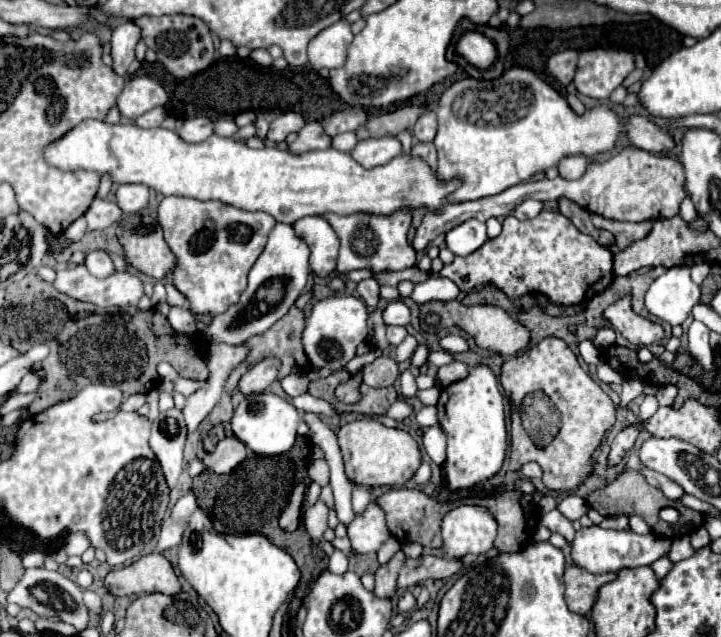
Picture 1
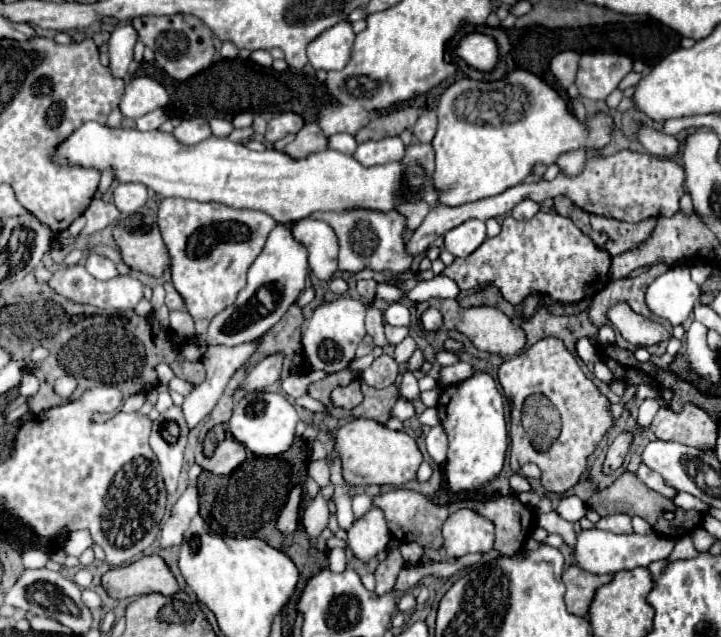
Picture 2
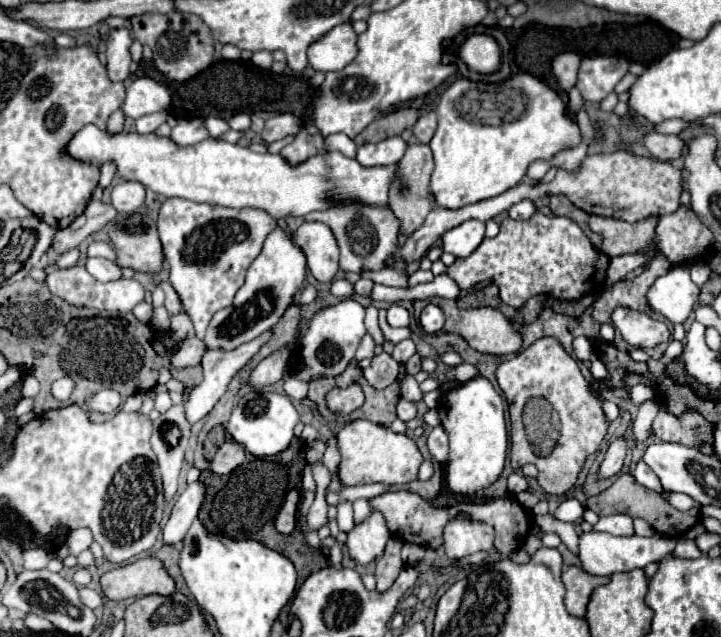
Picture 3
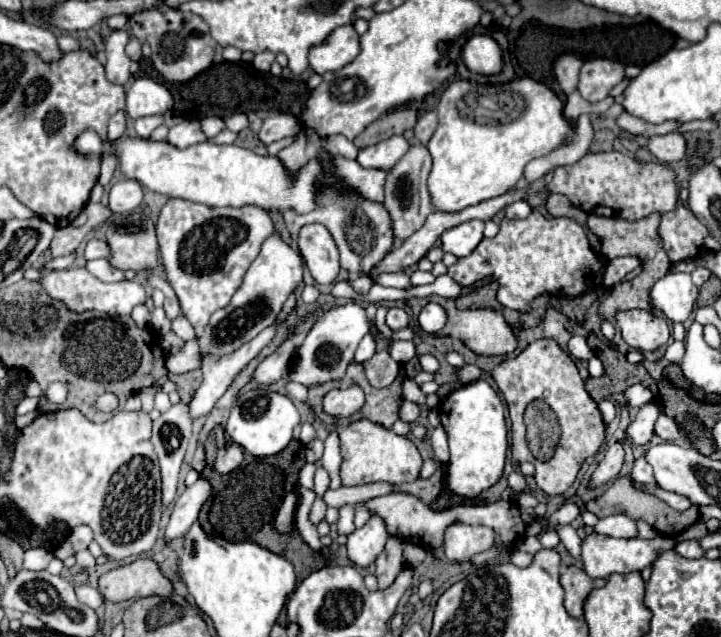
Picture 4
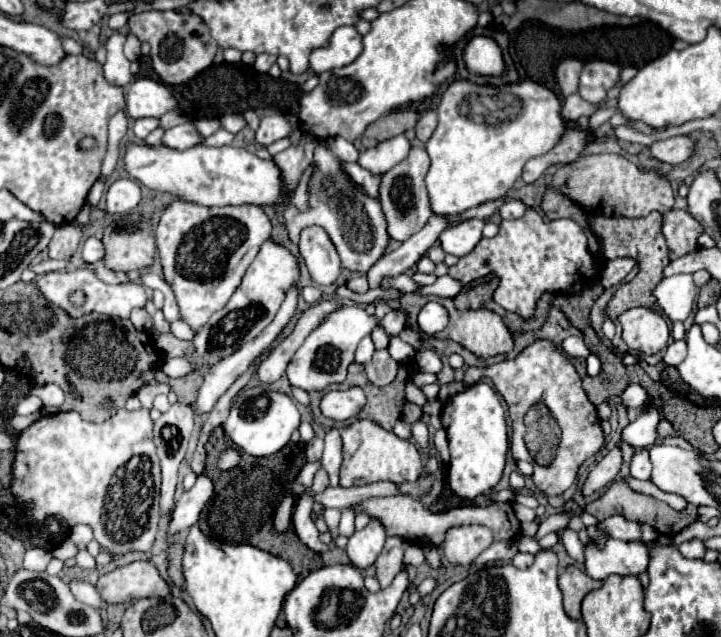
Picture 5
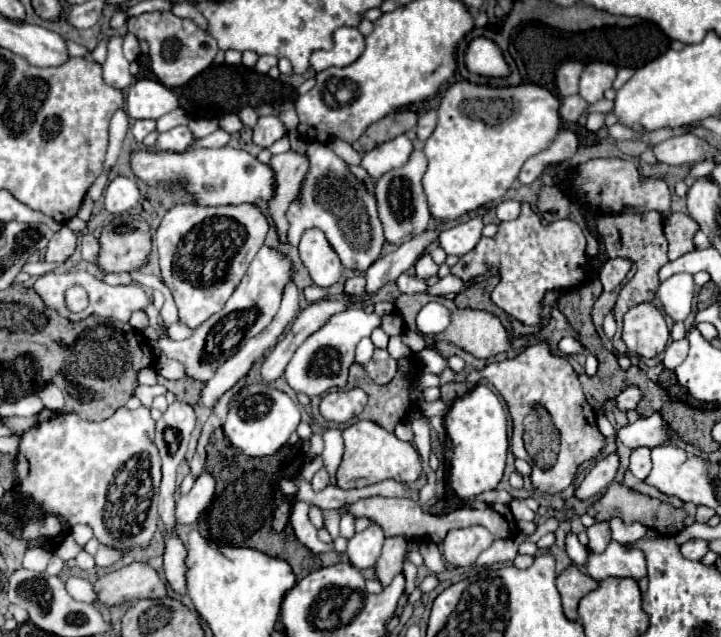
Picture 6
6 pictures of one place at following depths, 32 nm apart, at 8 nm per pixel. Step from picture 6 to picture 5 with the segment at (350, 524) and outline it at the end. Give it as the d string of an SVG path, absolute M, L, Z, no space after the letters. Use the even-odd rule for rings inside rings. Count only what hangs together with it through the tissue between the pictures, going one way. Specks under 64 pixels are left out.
M346 508L342 510L342 518L340 518L340 536L350 538L354 534L354 510Z

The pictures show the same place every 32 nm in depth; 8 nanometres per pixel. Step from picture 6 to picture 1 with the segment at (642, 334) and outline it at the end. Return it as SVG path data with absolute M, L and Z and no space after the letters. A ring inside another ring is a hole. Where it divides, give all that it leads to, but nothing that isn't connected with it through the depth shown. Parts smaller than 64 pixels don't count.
M628 298L608 306L604 312L604 318L610 322L614 330L618 330L634 346L650 346L666 336L660 324L650 322L648 318L642 318L640 314L636 314Z

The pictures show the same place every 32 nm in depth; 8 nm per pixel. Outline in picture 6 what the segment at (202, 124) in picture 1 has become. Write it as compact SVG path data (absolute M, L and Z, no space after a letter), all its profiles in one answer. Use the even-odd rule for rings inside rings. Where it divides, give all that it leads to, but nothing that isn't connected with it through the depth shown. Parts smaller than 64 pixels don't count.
M176 126L164 134L158 136L156 140L156 150L160 152L184 152L188 144L192 144L194 138L188 132L188 126Z

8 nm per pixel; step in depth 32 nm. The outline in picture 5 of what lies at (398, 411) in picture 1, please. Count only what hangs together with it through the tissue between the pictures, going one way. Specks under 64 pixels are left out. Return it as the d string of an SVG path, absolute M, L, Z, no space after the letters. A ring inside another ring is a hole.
M406 404L404 406L404 412L402 412L404 416L402 416L402 420L404 422L408 422L408 424L412 424L412 422L416 422L420 416L422 416L422 410L420 410L420 406L416 406L416 404Z

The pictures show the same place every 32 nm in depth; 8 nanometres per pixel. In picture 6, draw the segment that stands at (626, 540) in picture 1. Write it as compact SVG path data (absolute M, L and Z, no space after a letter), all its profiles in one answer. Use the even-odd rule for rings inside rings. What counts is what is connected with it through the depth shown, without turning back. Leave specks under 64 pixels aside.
M610 542L602 554L592 554L588 560L588 574L594 580L604 578L634 578L640 580L646 576L646 560L640 550L624 550L622 544Z

